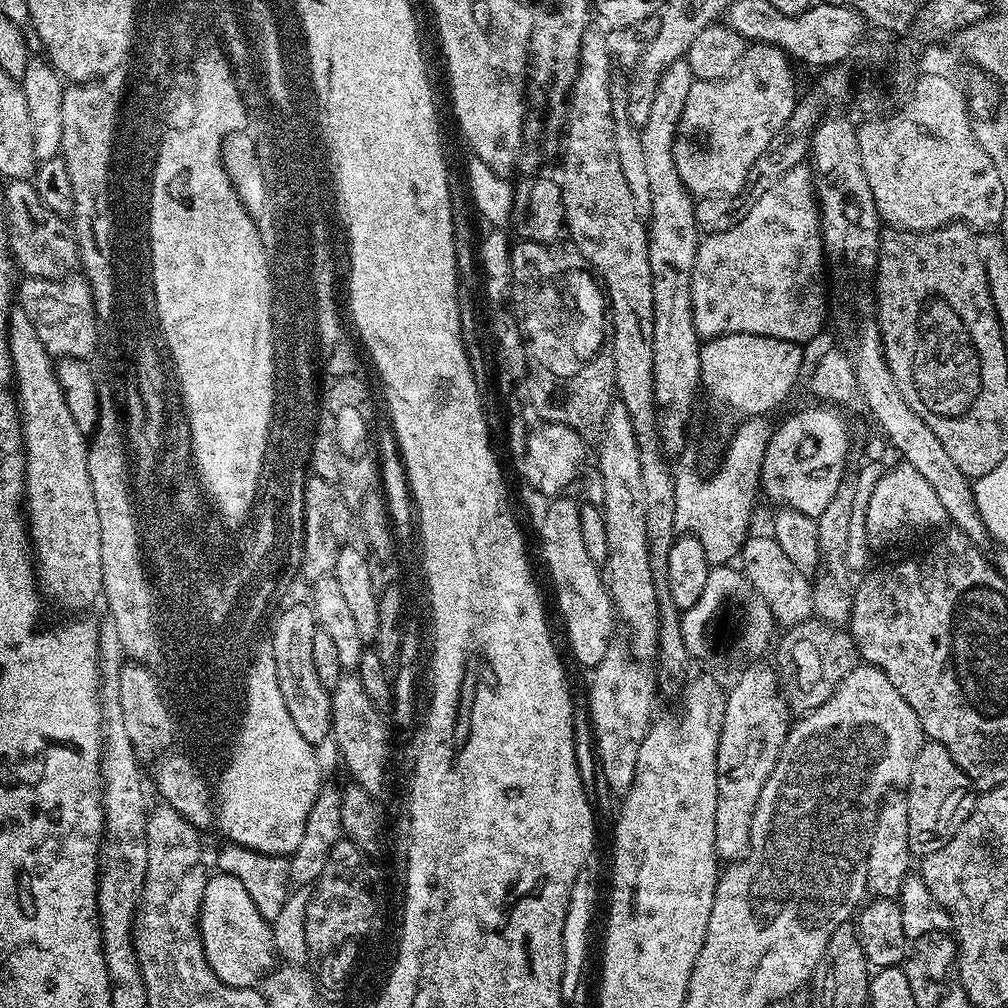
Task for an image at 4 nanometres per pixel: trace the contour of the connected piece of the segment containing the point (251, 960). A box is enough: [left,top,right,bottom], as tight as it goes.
[199,872,276,988]

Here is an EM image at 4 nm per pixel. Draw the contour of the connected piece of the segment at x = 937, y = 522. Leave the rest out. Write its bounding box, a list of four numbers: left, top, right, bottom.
[865,462,949,549]

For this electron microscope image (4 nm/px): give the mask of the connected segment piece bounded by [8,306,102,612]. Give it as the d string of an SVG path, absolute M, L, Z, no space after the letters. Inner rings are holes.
M18 306L13 307L12 313L8 315L8 349L12 359L12 374L14 377L14 396L18 401L20 415L22 417L22 431L24 433L24 455L26 463L24 465L24 503L26 505L26 523L28 525L28 535L34 549L34 563L39 587L43 595L48 596L56 604L61 604L64 608L76 612L79 608L88 608L102 592L102 534L99 532L98 509L95 505L94 491L90 482L90 473L87 469L87 452L90 444L86 439L86 433L78 430L78 422L74 422L74 417L70 414L70 406L66 406L66 398L62 398L62 386L58 386L56 369L53 357L48 355L46 346L38 338L38 330L34 330L34 322L30 322L27 316Z

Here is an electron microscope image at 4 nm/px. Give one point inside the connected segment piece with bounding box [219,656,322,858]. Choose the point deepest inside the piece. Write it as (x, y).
(274, 778)

